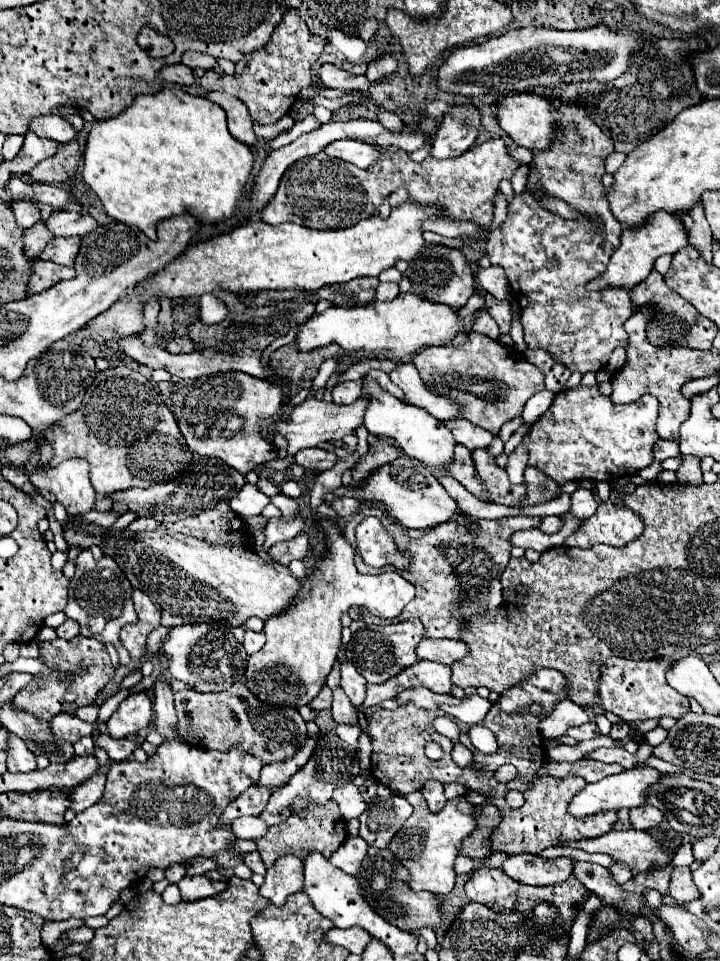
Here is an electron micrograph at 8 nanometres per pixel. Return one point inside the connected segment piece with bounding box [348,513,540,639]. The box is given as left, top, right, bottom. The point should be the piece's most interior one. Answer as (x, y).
(456, 576)

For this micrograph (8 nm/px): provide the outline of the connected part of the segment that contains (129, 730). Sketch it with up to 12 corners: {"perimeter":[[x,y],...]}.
{"perimeter":[[146,693],[128,695],[108,719],[110,737],[124,739],[152,719]]}

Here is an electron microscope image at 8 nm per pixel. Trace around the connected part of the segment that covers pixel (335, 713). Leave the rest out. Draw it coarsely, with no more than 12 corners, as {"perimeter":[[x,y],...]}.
{"perimeter":[[338,687],[332,719],[338,725],[356,725],[358,709]]}

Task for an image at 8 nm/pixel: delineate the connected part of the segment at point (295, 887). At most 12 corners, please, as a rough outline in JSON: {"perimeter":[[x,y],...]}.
{"perimeter":[[282,855],[266,871],[260,895],[280,907],[302,889],[302,861]]}

